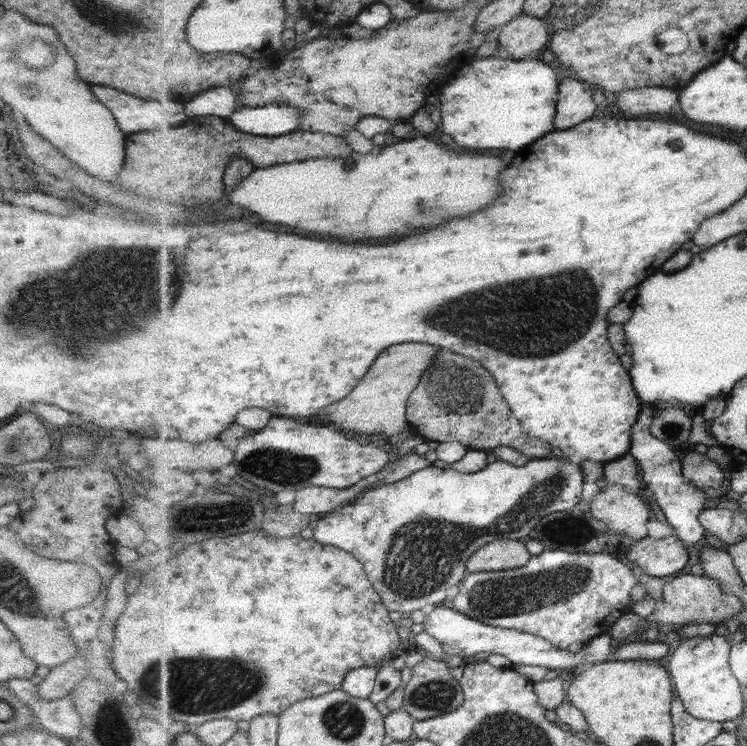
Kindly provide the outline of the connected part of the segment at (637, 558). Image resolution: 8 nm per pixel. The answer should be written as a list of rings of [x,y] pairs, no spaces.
[[[676,536],[663,540],[643,538],[629,547],[626,557],[631,566],[638,566],[645,574],[657,578],[674,575],[689,562],[687,544]]]

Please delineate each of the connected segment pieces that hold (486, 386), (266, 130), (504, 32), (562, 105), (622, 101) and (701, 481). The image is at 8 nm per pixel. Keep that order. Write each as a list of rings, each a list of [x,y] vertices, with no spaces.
[[[443,350],[438,354],[434,363],[424,372],[418,388],[409,397],[406,412],[408,421],[426,440],[438,443],[459,441],[470,450],[487,450],[498,446],[508,446],[527,452],[529,441],[536,437],[525,436],[521,430],[521,422],[515,418],[510,405],[505,402],[495,378],[489,370],[485,370],[481,362],[455,354],[453,351]]]
[[[265,106],[265,108],[241,108],[228,118],[239,130],[255,136],[283,136],[299,128],[299,110],[289,106]]]
[[[521,15],[497,32],[498,42],[509,53],[509,59],[527,59],[533,52],[541,52],[549,42],[549,29],[546,20],[529,15]]]
[[[564,78],[559,83],[560,99],[555,119],[556,130],[567,130],[593,118],[601,106],[593,100],[591,83]]]
[[[635,88],[614,95],[618,111],[629,118],[639,118],[649,114],[670,114],[673,106],[680,103],[680,92],[669,88]]]
[[[693,451],[682,460],[682,473],[692,482],[693,487],[708,490],[723,486],[723,470],[717,462],[707,458],[705,454]]]

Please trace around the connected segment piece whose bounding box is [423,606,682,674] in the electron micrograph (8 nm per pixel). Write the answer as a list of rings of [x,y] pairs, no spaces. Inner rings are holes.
[[[437,606],[431,611],[423,622],[423,629],[431,637],[436,639],[442,646],[442,650],[450,656],[477,656],[481,652],[488,654],[501,654],[511,663],[526,664],[529,666],[544,666],[548,669],[562,668],[565,672],[573,670],[576,674],[585,667],[593,664],[604,663],[606,661],[626,661],[626,660],[651,660],[665,662],[670,654],[682,645],[681,639],[672,639],[667,644],[661,642],[629,642],[620,649],[611,648],[610,634],[599,636],[586,644],[577,653],[569,650],[561,650],[551,642],[541,636],[519,632],[514,628],[501,628],[500,626],[489,626],[478,620],[469,618],[462,612],[457,612],[454,608]]]

